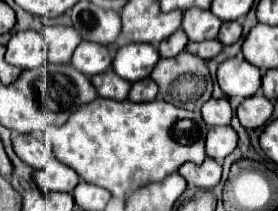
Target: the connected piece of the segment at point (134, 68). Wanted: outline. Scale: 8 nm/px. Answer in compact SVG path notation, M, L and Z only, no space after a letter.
M129 43L121 47L113 59L113 69L119 77L135 83L151 75L159 61L159 53L149 43Z

